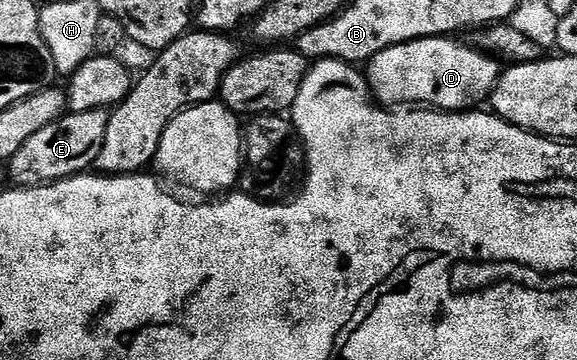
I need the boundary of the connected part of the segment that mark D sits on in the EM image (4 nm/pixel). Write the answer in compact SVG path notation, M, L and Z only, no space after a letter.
M427 37L398 47L390 47L367 62L366 76L368 88L379 104L385 107L431 107L449 113L472 111L489 100L492 88L502 72L502 65L497 58L481 53L471 44L459 45L459 40L452 37Z

